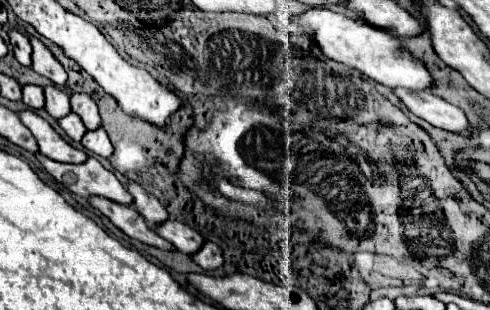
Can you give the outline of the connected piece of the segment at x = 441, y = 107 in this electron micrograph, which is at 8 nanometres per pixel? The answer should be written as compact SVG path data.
M396 88L394 94L404 102L404 106L418 118L430 122L436 128L450 132L470 132L470 124L462 108L448 104L446 100L430 94L428 90L406 90Z

